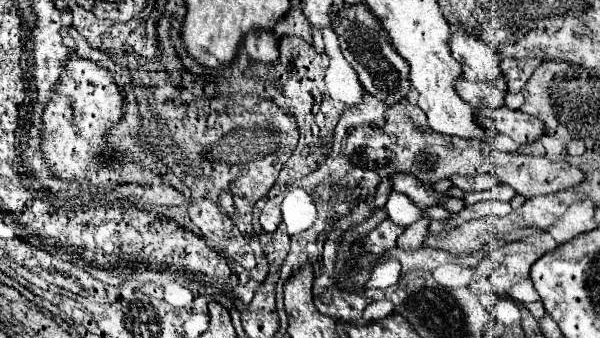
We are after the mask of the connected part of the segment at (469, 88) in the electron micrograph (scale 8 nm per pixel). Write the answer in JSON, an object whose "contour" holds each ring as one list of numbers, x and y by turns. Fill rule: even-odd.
{"contour":[[462,78,456,82,456,92,466,104,472,104,472,108,500,108,504,106,506,80,498,78,496,82,468,82]]}

